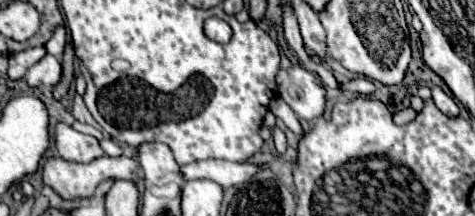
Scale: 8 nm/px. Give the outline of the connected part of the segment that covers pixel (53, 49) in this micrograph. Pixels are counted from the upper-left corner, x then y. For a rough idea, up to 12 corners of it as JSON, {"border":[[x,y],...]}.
{"border":[[58,26],[46,42],[46,50],[62,60],[66,28]]}

